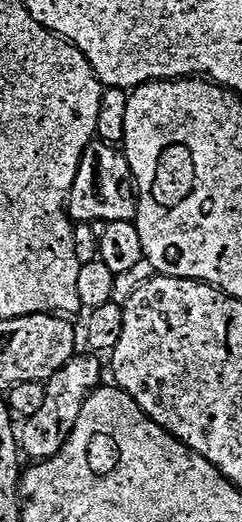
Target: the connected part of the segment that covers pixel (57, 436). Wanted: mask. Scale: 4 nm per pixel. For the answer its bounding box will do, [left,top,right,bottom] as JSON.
[17,354,100,462]

